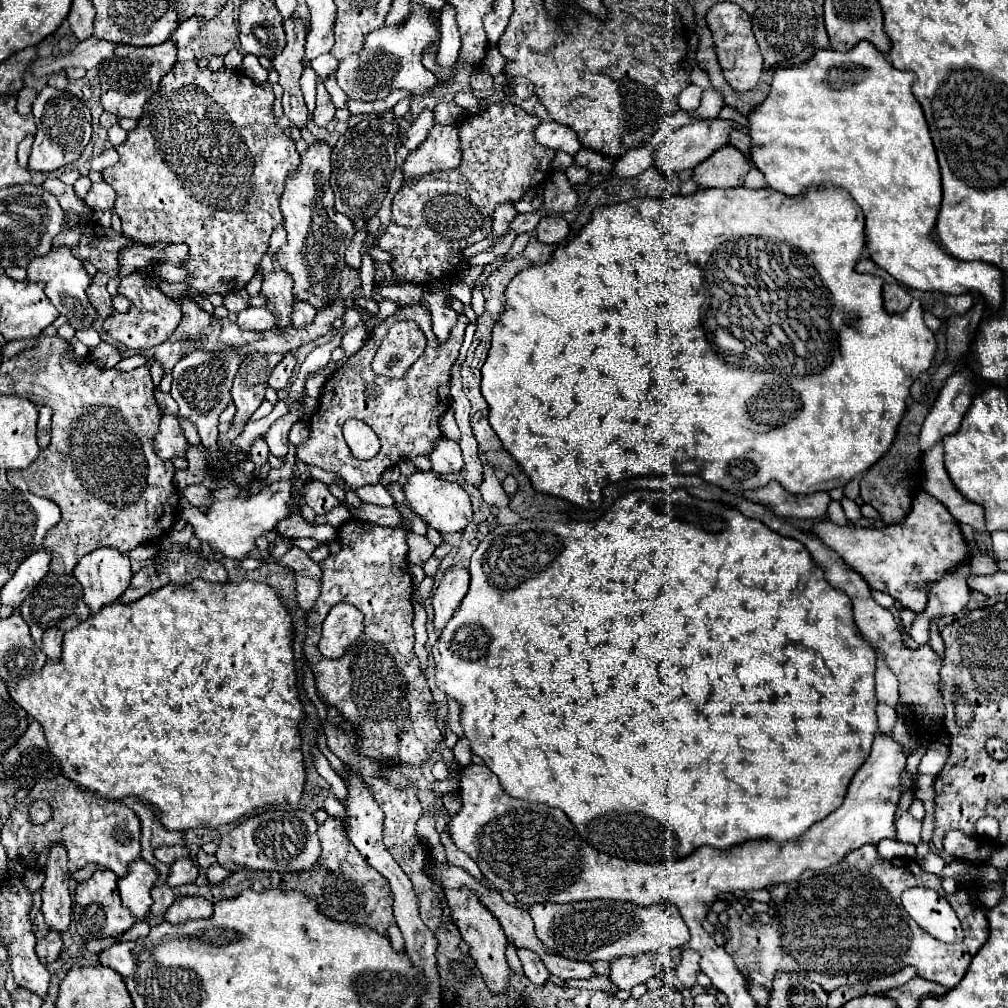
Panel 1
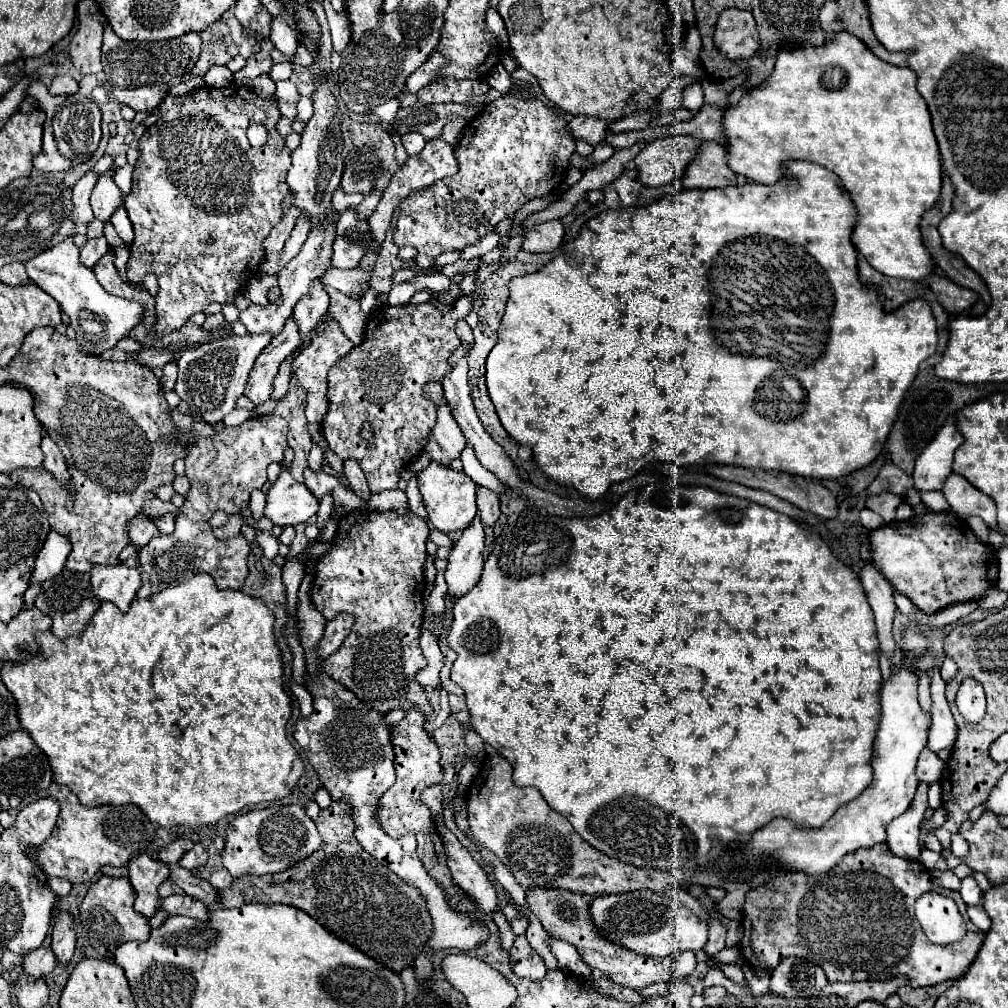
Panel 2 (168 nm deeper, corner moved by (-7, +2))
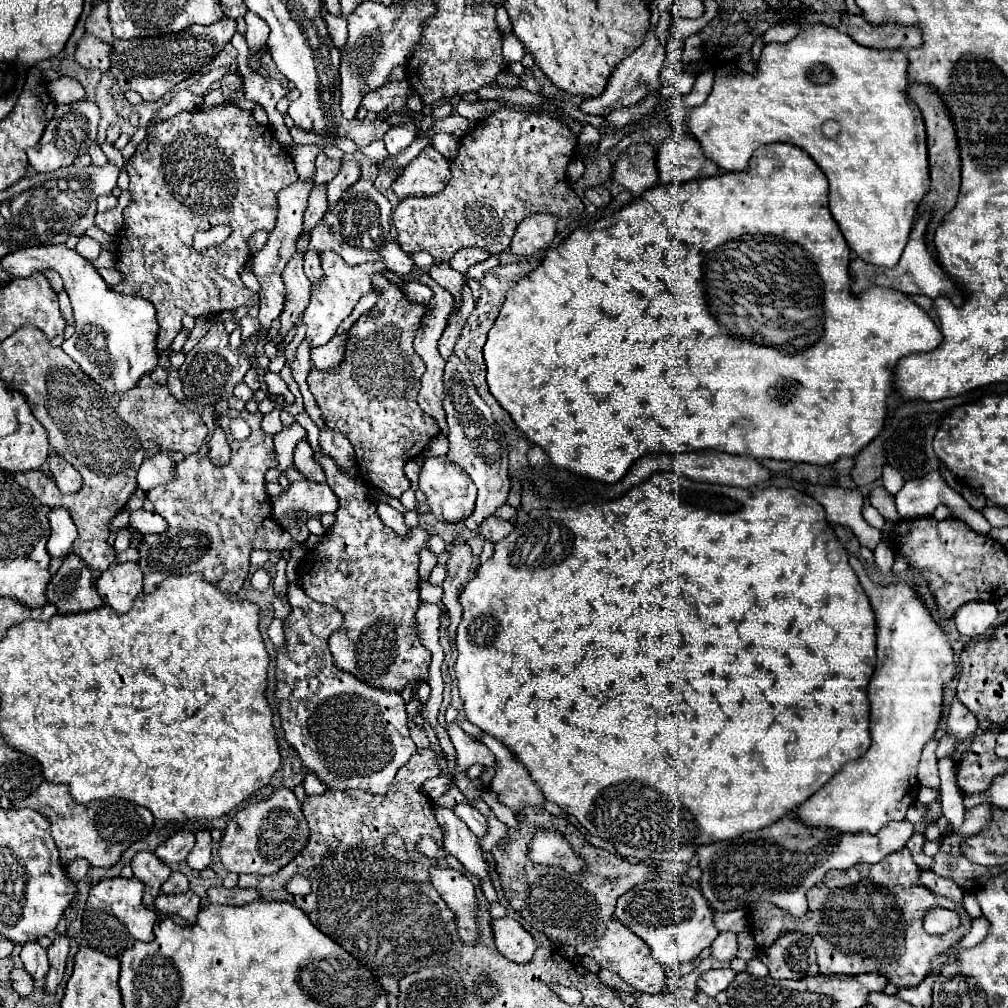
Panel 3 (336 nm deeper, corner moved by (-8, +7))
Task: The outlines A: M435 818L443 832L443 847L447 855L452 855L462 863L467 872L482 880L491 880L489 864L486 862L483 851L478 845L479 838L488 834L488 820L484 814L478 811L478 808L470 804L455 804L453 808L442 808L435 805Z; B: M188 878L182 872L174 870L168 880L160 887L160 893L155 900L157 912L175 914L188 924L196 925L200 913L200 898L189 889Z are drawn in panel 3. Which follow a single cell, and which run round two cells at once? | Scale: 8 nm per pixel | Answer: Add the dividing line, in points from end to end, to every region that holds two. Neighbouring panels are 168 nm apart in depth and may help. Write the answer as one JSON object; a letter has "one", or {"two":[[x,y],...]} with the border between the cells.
{"A":{"two":[[451,809],[464,824],[478,839]]},"B":{"two":[[188,889],[179,893],[160,893]]}}

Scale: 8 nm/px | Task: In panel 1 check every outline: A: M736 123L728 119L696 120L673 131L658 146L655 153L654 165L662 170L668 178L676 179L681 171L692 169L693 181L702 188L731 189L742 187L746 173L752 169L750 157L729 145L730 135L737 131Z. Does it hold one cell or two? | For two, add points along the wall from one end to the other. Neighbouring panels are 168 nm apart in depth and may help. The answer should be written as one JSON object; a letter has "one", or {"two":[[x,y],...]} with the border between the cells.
{"A":{"two":[[728,144],[720,146],[692,169]]}}

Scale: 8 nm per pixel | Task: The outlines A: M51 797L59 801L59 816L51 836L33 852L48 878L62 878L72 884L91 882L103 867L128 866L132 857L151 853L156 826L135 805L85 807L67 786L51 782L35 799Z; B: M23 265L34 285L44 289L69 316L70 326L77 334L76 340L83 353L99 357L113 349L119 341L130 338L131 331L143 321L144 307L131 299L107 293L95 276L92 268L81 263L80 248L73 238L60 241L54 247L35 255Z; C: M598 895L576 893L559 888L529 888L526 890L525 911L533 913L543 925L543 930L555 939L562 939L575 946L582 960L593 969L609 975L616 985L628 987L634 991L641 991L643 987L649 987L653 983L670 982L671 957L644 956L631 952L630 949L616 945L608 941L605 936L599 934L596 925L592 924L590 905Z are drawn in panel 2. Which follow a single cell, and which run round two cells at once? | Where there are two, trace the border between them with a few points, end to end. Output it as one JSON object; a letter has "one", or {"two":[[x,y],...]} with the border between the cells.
{"A":"one","B":"one","C":"one"}

